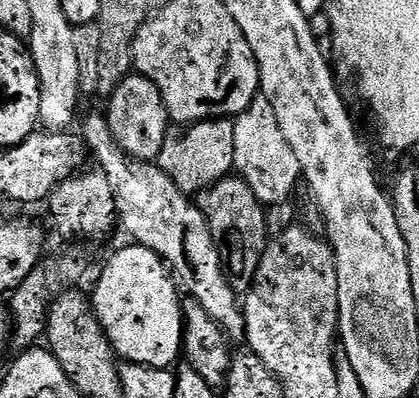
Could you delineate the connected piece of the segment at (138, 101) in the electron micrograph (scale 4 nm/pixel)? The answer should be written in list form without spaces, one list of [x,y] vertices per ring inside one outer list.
[[[132,72],[110,94],[108,102],[111,103],[108,104],[107,110],[105,109],[105,117],[111,129],[111,136],[115,139],[116,144],[133,158],[158,159],[161,144],[165,144],[169,119],[157,84],[153,84],[138,72]]]

